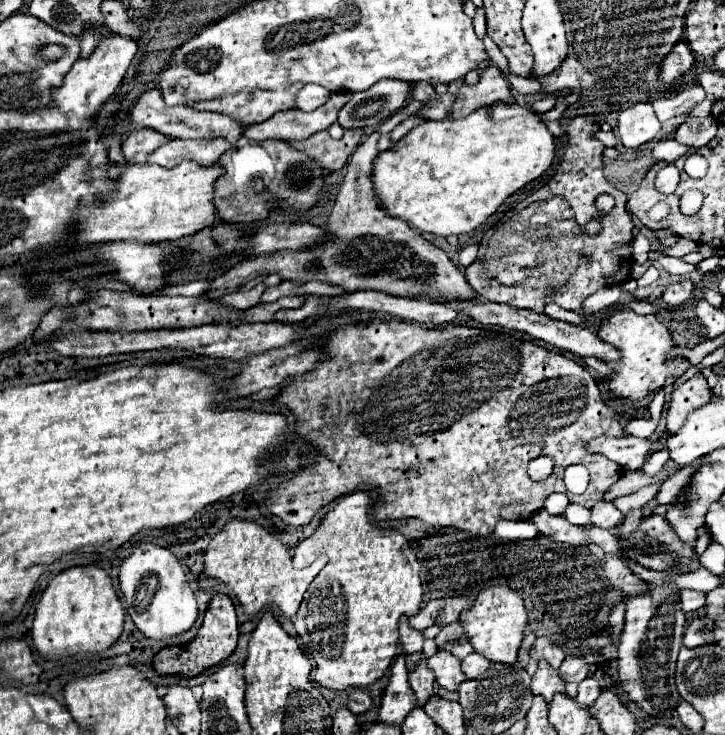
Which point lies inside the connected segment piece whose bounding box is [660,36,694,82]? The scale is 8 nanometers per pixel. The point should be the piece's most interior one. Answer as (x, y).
(680, 59)

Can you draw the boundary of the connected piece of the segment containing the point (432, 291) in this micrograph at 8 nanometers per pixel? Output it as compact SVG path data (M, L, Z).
M372 132L354 152L354 156L350 158L348 166L346 166L346 176L336 200L336 206L332 210L330 222L328 222L328 234L332 236L332 240L310 248L310 250L298 250L298 252L276 252L270 256L256 256L256 258L248 258L236 266L232 266L230 270L222 272L220 276L216 276L210 286L206 288L206 292L202 294L208 300L218 300L224 294L236 292L240 286L244 286L246 282L258 278L258 276L268 276L268 274L278 274L284 276L290 282L308 282L308 280L320 280L320 282L328 282L328 284L338 284L348 292L356 292L356 290L380 290L380 292L388 292L394 296L402 296L402 298L416 298L416 296L428 296L428 298L448 298L448 300L458 300L458 298L476 298L474 290L470 288L470 284L464 280L464 276L460 274L460 270L450 262L450 258L446 256L444 250L436 248L434 244L430 244L428 240L424 240L420 236L420 232L414 232L408 224L404 224L402 220L396 220L392 216L386 216L384 210L380 210L380 206L374 200L374 190L372 190L372 164L374 158L378 156L376 144L378 144L380 134Z

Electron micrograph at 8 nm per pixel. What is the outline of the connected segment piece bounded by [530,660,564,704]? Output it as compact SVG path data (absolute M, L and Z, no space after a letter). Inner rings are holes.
M546 660L538 662L538 670L532 678L530 688L532 688L534 696L544 696L548 704L552 702L554 694L564 694L564 682L560 680L558 672Z

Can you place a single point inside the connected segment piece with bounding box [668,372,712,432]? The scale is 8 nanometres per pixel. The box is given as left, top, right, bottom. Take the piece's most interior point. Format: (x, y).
(693, 393)

